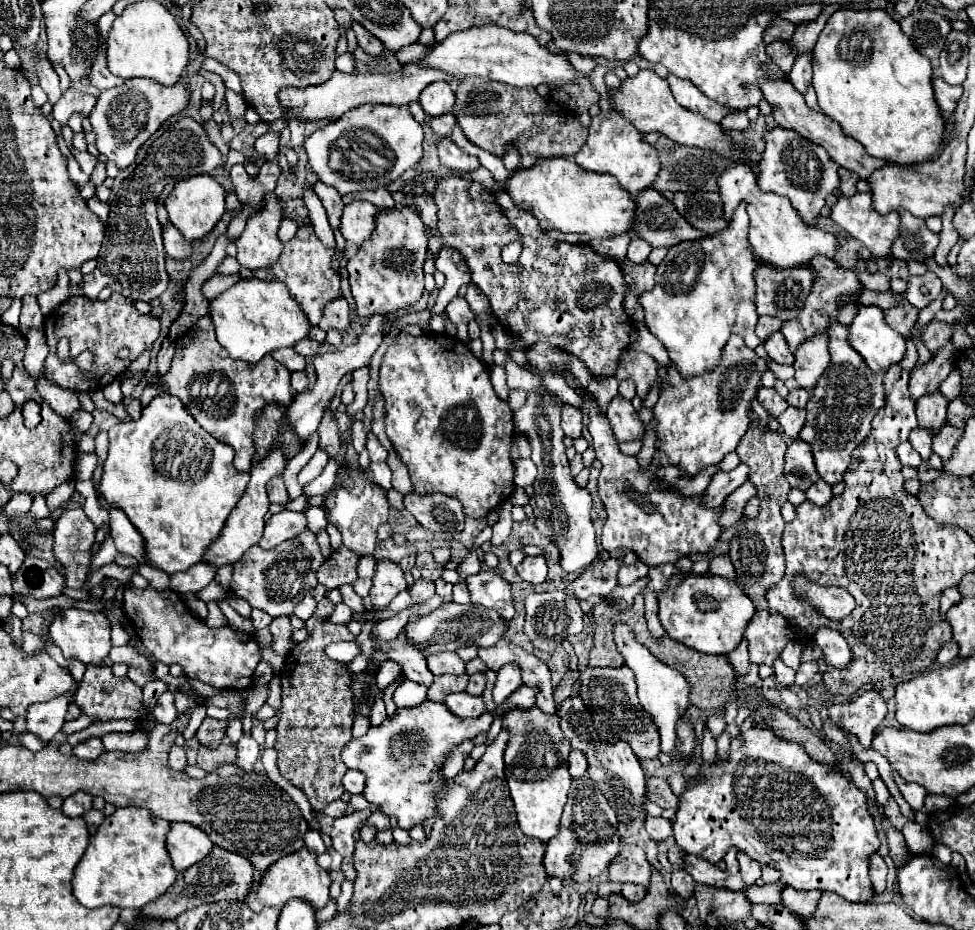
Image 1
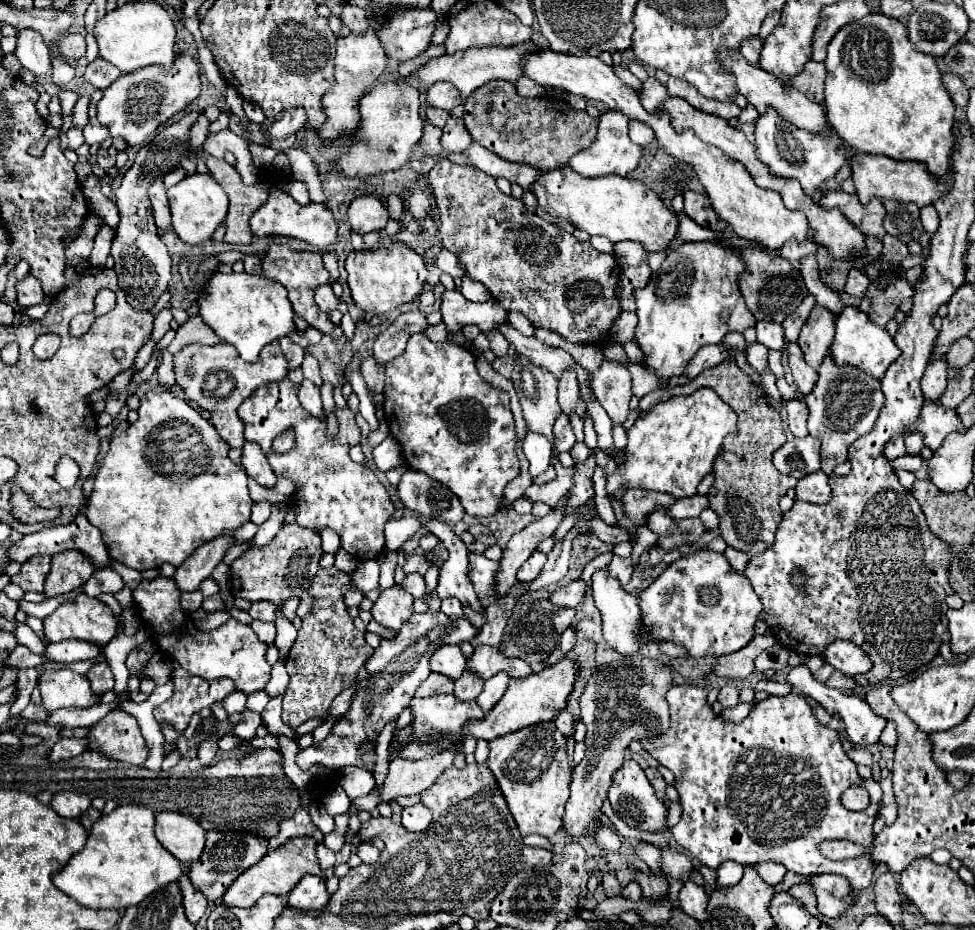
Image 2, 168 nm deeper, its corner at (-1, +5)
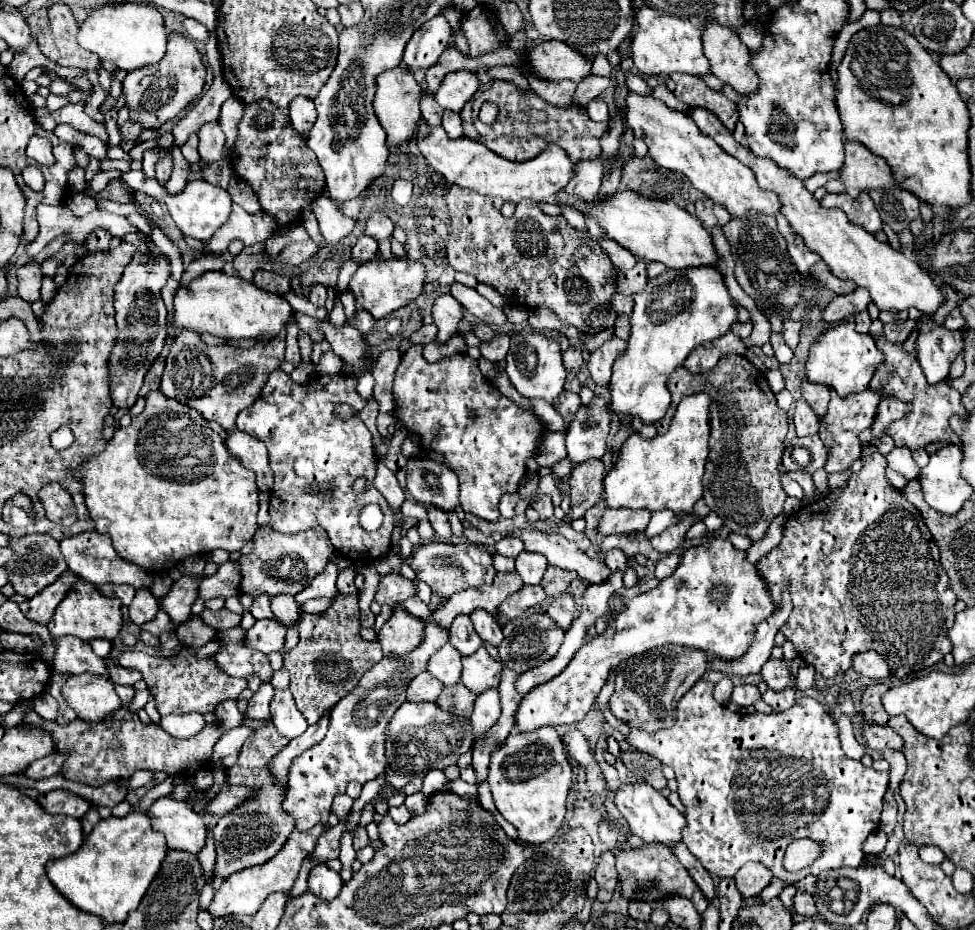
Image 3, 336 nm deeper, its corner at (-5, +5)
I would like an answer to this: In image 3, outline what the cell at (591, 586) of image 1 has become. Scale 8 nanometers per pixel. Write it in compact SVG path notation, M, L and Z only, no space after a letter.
M564 592L564 594L556 596L556 598L550 602L548 610L546 610L546 614L548 614L550 618L554 618L554 622L556 622L560 628L564 628L564 630L570 628L570 622L574 620L574 612L576 612L576 602L574 602L574 596L572 596L570 592Z

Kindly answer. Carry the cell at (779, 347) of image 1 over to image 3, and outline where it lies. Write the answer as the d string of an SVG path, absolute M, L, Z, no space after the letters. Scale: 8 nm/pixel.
M808 378L802 380L802 398L812 406L812 410L822 418L826 412L826 404L830 400L830 392L822 384L814 384Z

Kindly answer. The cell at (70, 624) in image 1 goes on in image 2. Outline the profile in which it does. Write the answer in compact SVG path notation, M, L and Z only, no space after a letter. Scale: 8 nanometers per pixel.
M80 594L76 598L64 600L50 616L46 616L44 620L44 634L50 642L60 642L60 640L88 640L98 644L100 648L104 648L112 636L116 634L116 618L112 614L112 610L98 598L90 598L86 594Z

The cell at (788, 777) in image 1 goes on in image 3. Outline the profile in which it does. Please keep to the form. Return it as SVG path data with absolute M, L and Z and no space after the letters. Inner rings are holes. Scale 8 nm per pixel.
M698 680L698 684L678 700L676 724L670 730L658 730L654 734L632 730L626 736L630 746L658 758L676 772L678 794L686 806L686 826L682 828L686 848L718 878L734 876L746 862L768 866L774 876L784 882L844 866L858 868L864 860L862 844L880 824L888 772L876 772L874 768L862 766L860 760L850 760L840 748L838 726L814 698L798 698L792 708L782 712L740 714L718 704L712 698L712 690L714 682ZM794 838L812 838L824 844L824 854L800 872L788 872L782 864L784 850Z

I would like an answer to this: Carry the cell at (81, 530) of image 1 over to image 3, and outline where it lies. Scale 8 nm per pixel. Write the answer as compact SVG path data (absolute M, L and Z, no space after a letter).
M68 570L62 576L58 576L58 580L50 588L46 588L46 592L40 592L38 596L30 598L28 618L40 624L48 624L56 606L62 602L62 596L66 596L66 592L74 586L76 580L78 576L74 576L74 572Z

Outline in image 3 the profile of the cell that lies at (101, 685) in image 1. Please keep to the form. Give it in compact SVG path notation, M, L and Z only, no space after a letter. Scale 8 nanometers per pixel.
M74 636L56 637L56 658L54 658L54 670L60 674L96 674L96 676L108 676L108 666L104 658L98 658L87 642Z

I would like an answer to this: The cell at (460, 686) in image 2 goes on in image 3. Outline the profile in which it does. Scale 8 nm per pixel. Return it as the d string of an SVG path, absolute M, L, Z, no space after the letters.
M458 682L456 686L450 686L450 688L442 690L442 696L438 698L438 704L442 708L446 708L448 712L454 712L458 716L470 718L474 700L476 700L476 694L470 692L468 688L464 688L462 682Z

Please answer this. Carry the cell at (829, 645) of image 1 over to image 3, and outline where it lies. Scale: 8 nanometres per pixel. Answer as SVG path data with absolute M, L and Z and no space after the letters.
M874 650L868 652L858 652L852 656L852 668L862 674L868 676L872 680L880 680L880 678L888 678L890 676L890 668L888 664L882 660L882 656Z

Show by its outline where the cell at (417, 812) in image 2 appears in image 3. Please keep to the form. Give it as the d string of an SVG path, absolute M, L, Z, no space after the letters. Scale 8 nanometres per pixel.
M416 792L416 794L408 796L406 802L404 802L404 806L408 808L408 812L412 816L424 816L426 814L426 804L428 804L428 798L422 792Z

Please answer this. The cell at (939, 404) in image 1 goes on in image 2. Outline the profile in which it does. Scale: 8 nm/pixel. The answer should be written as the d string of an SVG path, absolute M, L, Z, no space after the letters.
M930 360L928 368L922 376L922 394L926 400L938 400L946 390L948 382L948 362L946 360Z

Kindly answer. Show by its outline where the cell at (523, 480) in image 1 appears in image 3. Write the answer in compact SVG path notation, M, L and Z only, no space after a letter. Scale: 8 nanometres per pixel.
M506 494L500 500L500 514L504 518L512 518L516 514L516 502L518 502L518 494Z

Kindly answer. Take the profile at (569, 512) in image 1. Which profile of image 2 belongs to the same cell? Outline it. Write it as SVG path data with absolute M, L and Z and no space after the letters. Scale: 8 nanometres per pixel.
M510 352L510 358L518 360L510 380L514 384L514 390L516 390L518 398L520 398L528 432L546 434L548 440L552 442L552 426L554 426L554 420L560 414L560 406L558 406L558 378L550 376L550 372L546 372L546 368L538 368L538 364L530 364L530 360L526 360L526 356L518 356L516 352Z

